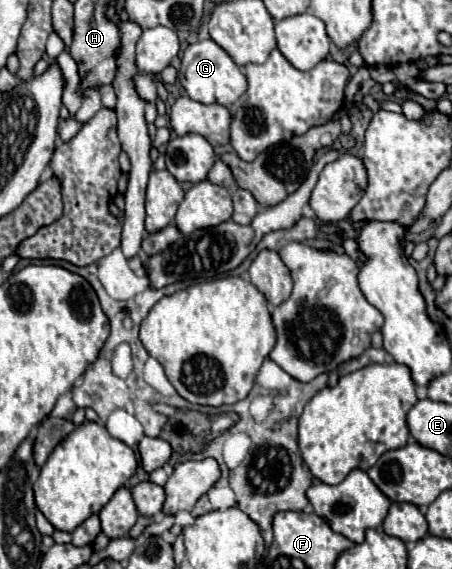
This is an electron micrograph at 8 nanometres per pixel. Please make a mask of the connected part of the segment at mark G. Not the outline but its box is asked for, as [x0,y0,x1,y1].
[178,40,246,104]

